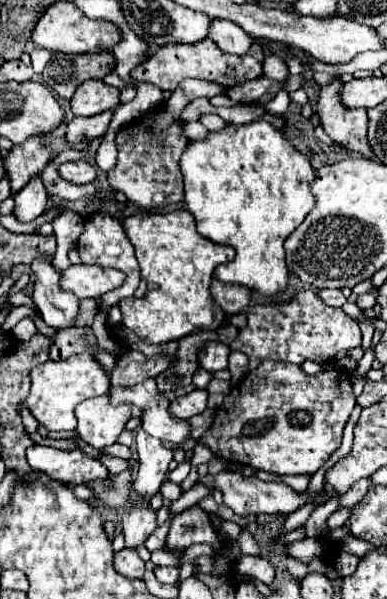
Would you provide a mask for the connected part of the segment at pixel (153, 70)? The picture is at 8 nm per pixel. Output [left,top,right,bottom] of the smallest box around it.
[132,38,264,90]

